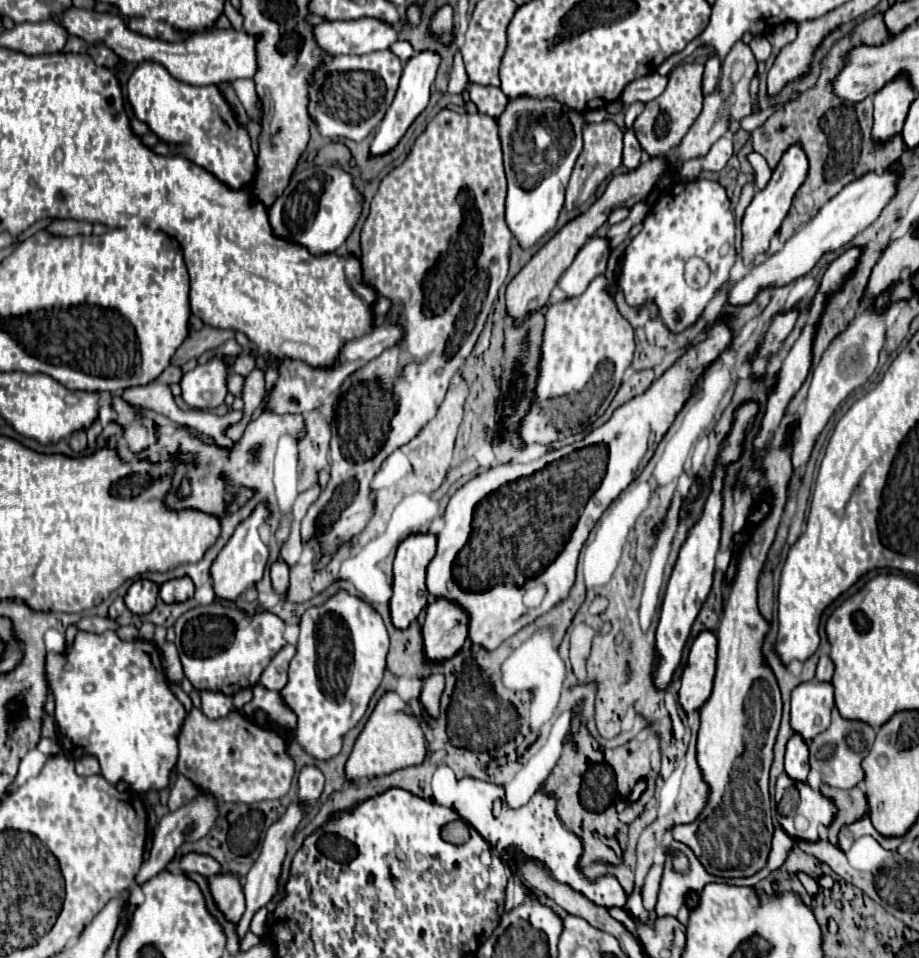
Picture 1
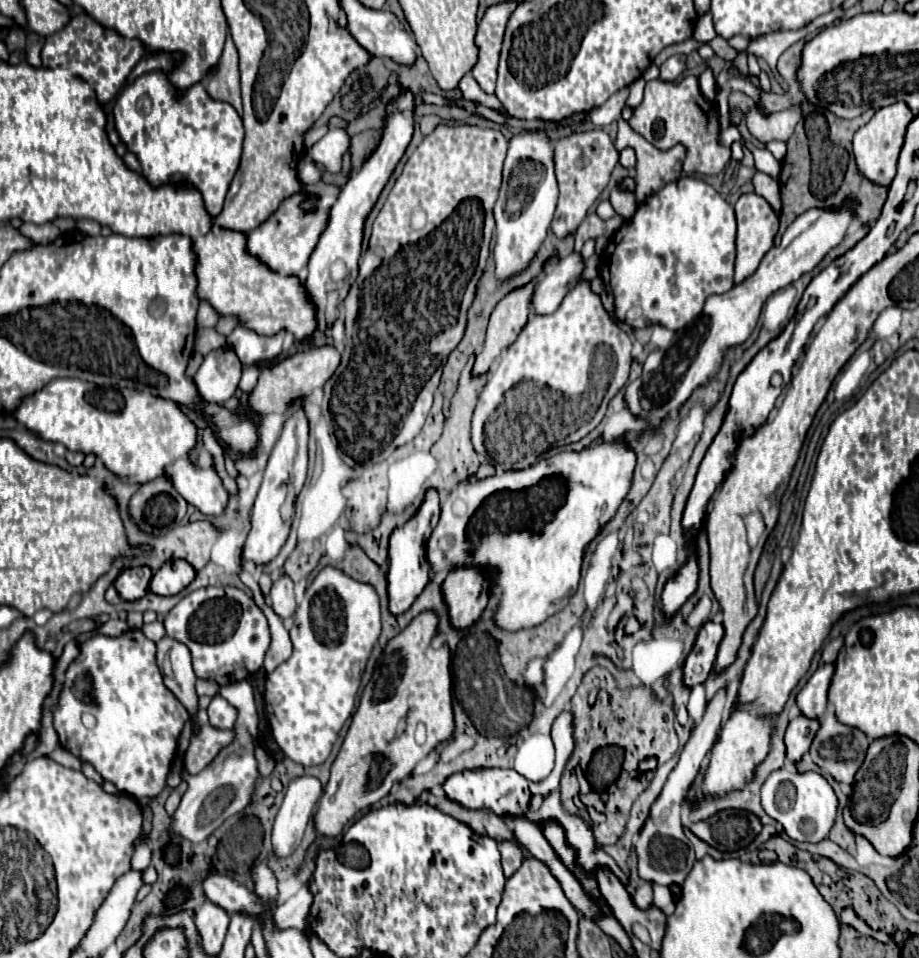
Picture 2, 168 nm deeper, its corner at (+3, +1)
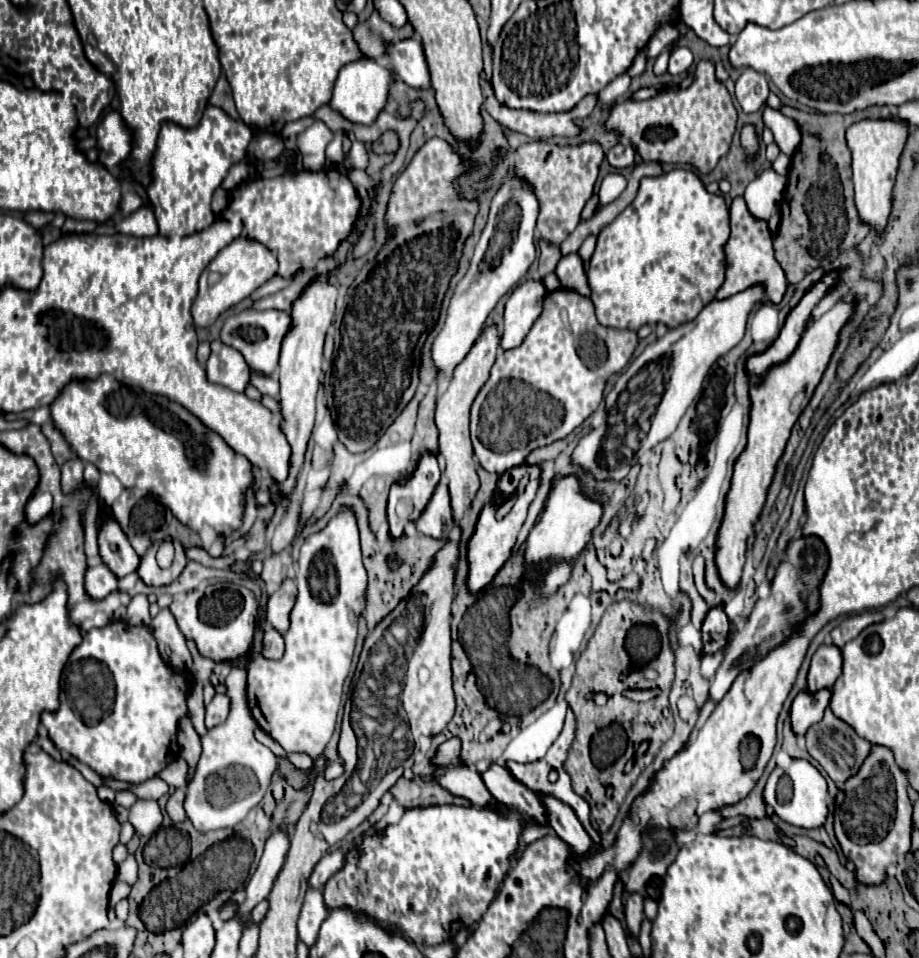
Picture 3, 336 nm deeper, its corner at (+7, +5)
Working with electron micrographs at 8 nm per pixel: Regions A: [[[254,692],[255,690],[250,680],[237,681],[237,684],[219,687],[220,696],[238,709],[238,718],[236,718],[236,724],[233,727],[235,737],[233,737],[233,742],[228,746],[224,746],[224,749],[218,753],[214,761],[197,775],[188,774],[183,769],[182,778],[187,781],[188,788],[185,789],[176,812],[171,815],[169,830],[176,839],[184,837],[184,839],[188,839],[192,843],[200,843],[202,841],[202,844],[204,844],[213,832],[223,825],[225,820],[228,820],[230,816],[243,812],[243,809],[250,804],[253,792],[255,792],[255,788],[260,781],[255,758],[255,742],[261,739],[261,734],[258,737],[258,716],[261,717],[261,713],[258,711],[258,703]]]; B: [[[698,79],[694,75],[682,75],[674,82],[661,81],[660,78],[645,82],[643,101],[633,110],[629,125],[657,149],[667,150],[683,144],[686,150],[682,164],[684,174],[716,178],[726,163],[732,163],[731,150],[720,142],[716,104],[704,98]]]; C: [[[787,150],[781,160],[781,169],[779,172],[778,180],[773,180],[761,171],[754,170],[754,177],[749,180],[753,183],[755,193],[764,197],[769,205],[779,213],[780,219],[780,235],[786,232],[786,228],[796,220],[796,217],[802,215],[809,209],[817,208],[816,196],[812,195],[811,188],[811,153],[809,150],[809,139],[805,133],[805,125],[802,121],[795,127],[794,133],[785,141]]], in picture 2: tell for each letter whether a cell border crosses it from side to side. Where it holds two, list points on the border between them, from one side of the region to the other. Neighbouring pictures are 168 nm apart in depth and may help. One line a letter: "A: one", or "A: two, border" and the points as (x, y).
A: one
B: one
C: two, border (777, 180), (780, 199), (779, 214)

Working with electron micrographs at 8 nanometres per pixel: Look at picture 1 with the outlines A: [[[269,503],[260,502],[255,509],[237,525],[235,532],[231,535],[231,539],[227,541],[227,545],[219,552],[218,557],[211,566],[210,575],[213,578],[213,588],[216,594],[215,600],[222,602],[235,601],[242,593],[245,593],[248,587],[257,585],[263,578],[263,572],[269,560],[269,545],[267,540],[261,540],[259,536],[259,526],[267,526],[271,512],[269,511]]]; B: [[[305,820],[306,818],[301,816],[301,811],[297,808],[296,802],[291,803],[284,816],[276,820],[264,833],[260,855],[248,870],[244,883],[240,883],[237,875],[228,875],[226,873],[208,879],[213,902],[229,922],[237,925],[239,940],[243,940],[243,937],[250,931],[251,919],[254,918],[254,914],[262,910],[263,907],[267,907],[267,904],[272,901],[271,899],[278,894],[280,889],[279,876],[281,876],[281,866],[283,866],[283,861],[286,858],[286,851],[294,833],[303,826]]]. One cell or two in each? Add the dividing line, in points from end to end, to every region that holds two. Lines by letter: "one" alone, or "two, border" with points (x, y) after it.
A: one
B: two, border (242, 883), (243, 910), (237, 924)

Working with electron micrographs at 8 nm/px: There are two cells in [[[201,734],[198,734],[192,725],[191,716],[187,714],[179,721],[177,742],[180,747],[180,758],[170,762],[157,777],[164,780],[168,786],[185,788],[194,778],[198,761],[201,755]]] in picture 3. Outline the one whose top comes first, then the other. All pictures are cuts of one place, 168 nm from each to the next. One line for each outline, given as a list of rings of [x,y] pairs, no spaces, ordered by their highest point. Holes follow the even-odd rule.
[[[187,714],[179,721],[177,742],[180,747],[180,759],[186,761],[188,766],[187,782],[191,782],[197,769],[201,755],[201,734],[198,734],[192,725],[191,716]]]
[[[177,758],[170,762],[162,771],[158,772],[157,777],[164,780],[168,786],[174,788],[185,788],[187,785],[188,766],[185,760]]]

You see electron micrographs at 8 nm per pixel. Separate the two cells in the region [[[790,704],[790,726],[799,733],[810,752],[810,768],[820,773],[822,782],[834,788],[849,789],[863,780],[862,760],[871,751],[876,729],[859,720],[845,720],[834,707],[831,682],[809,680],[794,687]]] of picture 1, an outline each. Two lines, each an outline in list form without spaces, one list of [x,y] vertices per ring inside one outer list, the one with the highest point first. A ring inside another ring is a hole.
[[[812,679],[796,685],[790,696],[790,726],[805,743],[810,743],[830,726],[834,688],[831,682]]]
[[[833,709],[830,726],[808,743],[810,768],[820,773],[822,782],[834,788],[849,789],[863,780],[862,760],[871,751],[876,737],[876,729],[859,720],[845,720],[839,711]]]

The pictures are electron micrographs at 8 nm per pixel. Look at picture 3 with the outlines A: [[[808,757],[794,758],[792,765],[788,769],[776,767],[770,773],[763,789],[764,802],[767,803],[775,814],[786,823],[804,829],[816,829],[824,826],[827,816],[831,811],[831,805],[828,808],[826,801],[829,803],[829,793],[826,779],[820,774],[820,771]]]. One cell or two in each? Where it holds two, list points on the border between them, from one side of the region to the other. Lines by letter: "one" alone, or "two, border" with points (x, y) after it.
A: one

